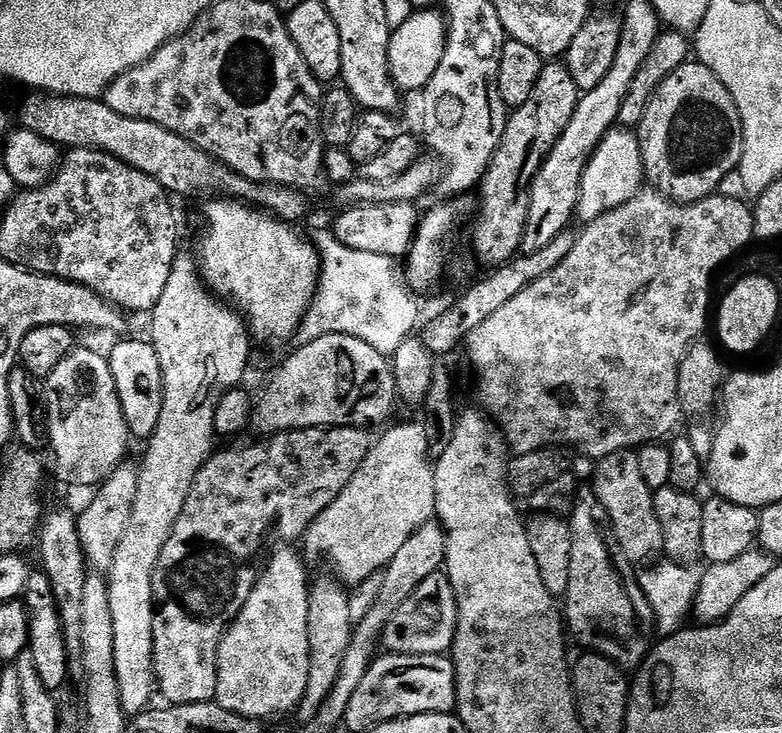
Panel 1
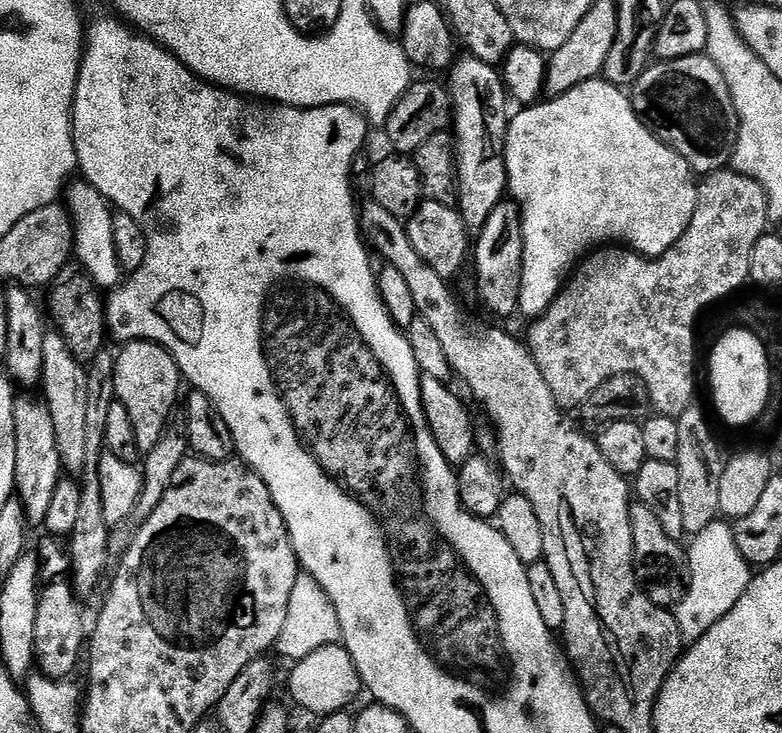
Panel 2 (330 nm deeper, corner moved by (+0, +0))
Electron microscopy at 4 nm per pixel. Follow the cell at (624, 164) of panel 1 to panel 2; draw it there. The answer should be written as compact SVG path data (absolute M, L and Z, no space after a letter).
M603 78L588 80L585 84L574 86L561 96L553 96L543 102L519 109L520 113L511 117L504 143L504 161L508 175L507 195L520 206L520 221L522 222L522 238L524 239L524 261L522 262L522 294L520 295L521 317L535 318L540 316L554 302L566 281L571 277L581 259L601 246L623 246L641 256L653 257L666 254L682 238L682 234L690 226L696 209L698 195L698 180L692 168L670 146L666 146L653 134L651 128L640 119L632 109L632 101L627 91L618 89Z

